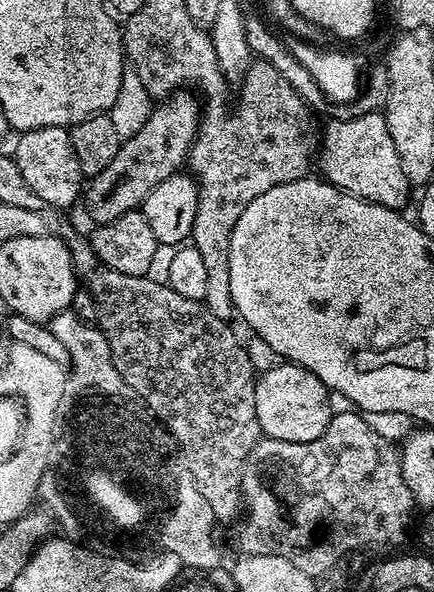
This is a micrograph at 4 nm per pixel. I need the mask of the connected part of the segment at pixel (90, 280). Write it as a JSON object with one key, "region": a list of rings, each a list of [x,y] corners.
{"region":[[[67,235],[65,242],[72,254],[74,272],[85,291],[96,298],[99,310],[97,327],[110,343],[114,364],[169,420],[173,432],[180,438],[179,446],[186,444],[182,450],[189,453],[188,465],[192,466],[192,478],[211,507],[215,521],[237,521],[244,512],[242,477],[246,475],[246,466],[254,447],[264,436],[256,414],[256,373],[250,365],[250,353],[243,341],[241,344],[234,337],[231,325],[216,318],[216,314],[212,314],[203,301],[184,298],[184,294],[176,294],[169,284],[151,279],[149,275],[133,276],[112,270],[94,253],[94,247],[85,235]]]}

